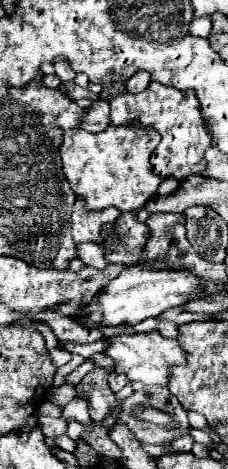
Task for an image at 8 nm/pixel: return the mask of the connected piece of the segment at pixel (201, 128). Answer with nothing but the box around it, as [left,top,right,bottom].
[111,81,211,183]

